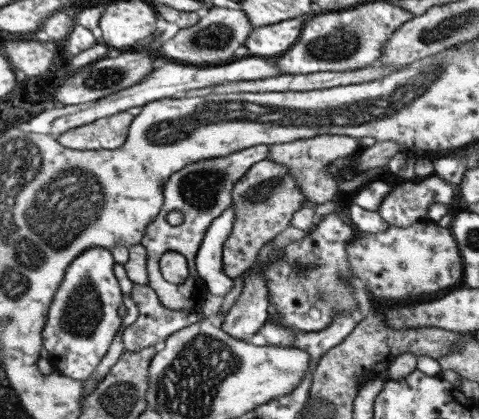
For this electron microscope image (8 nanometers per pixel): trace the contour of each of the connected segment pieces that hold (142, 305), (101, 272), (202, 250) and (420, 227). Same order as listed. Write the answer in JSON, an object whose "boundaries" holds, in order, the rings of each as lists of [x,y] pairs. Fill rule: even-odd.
{"boundaries":[[[[134,284],[131,289],[130,299],[134,302],[134,305],[138,310],[138,315],[137,318],[131,324],[128,324],[123,329],[123,332],[120,333],[122,352],[135,352],[139,349],[152,346],[158,341],[164,341],[170,334],[173,334],[190,324],[206,320],[200,311],[180,311],[165,308],[159,302],[156,292],[153,292],[149,285]]],[[[86,248],[67,266],[62,281],[49,303],[41,333],[47,360],[57,372],[73,380],[84,381],[94,372],[108,351],[124,316],[122,294],[113,273],[110,249]]],[[[229,206],[207,227],[194,258],[194,268],[208,293],[223,295],[229,292],[233,279],[222,271],[221,251],[234,221],[234,208]]],[[[422,220],[403,227],[388,225],[383,232],[375,234],[359,232],[359,235],[355,234],[347,243],[345,252],[352,275],[365,282],[371,303],[394,304],[404,300],[416,300],[419,296],[429,299],[429,294],[436,297],[443,290],[453,289],[456,285],[460,286],[462,261],[455,246],[456,242],[447,228],[440,227],[436,222]]]]}

